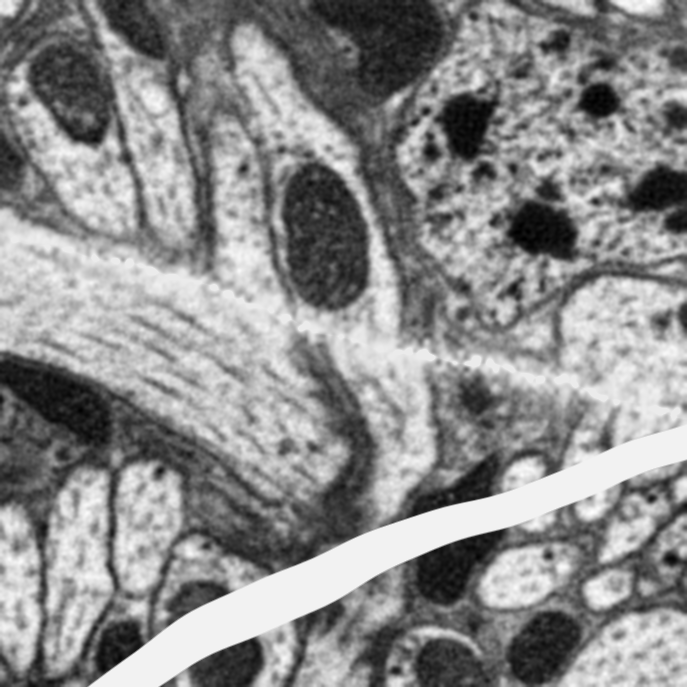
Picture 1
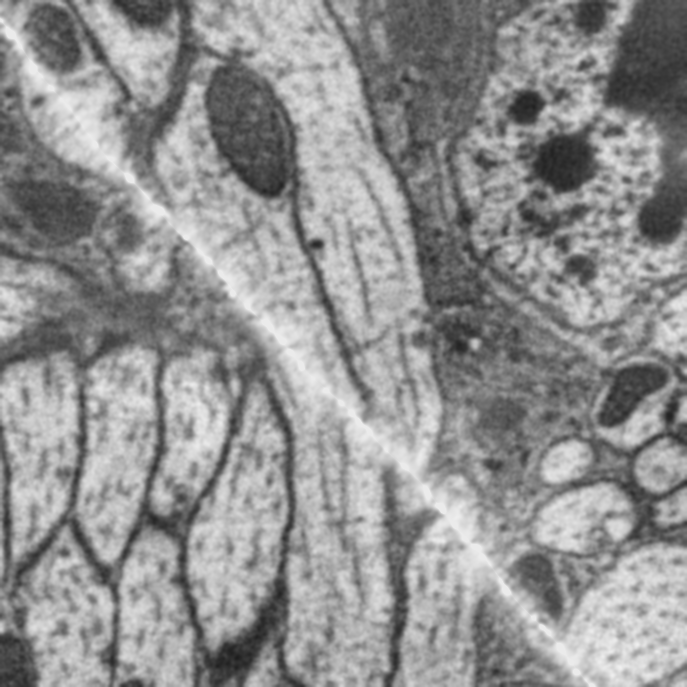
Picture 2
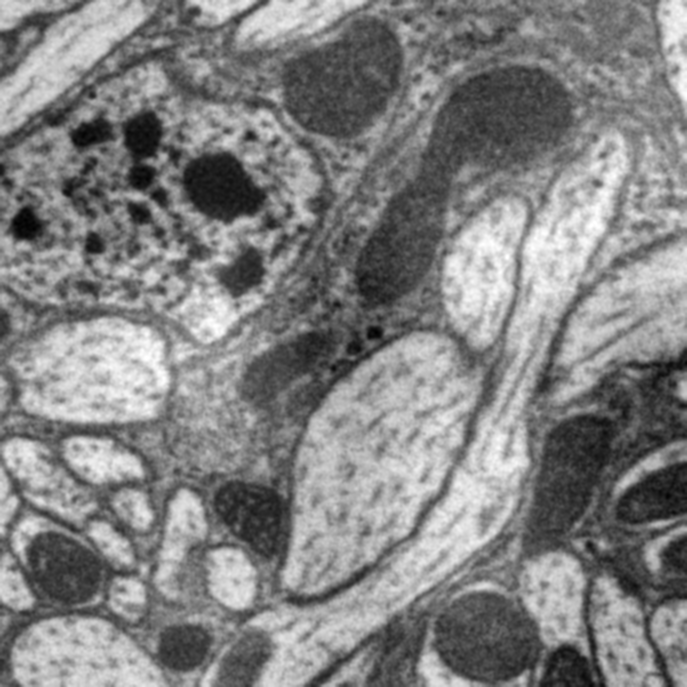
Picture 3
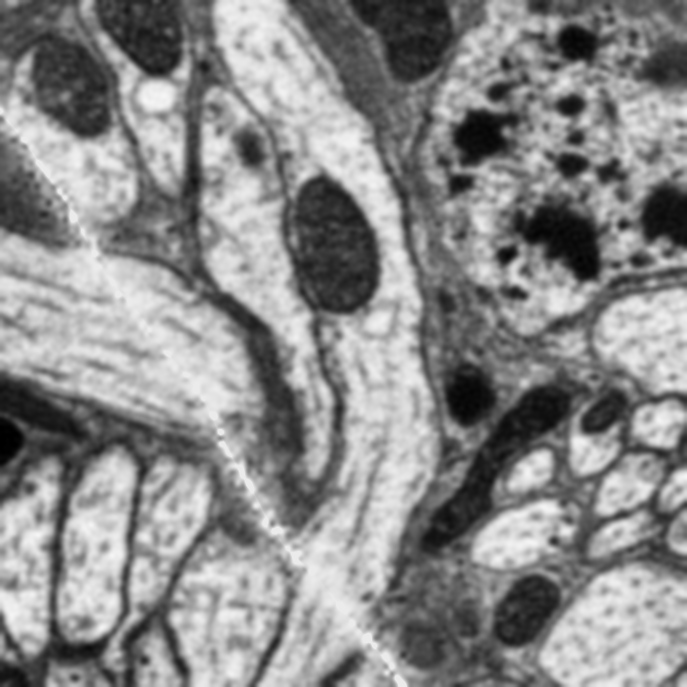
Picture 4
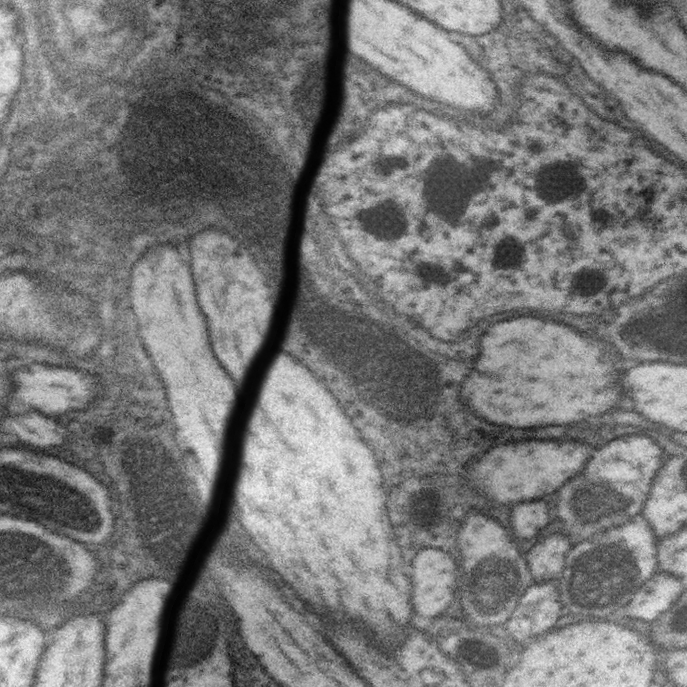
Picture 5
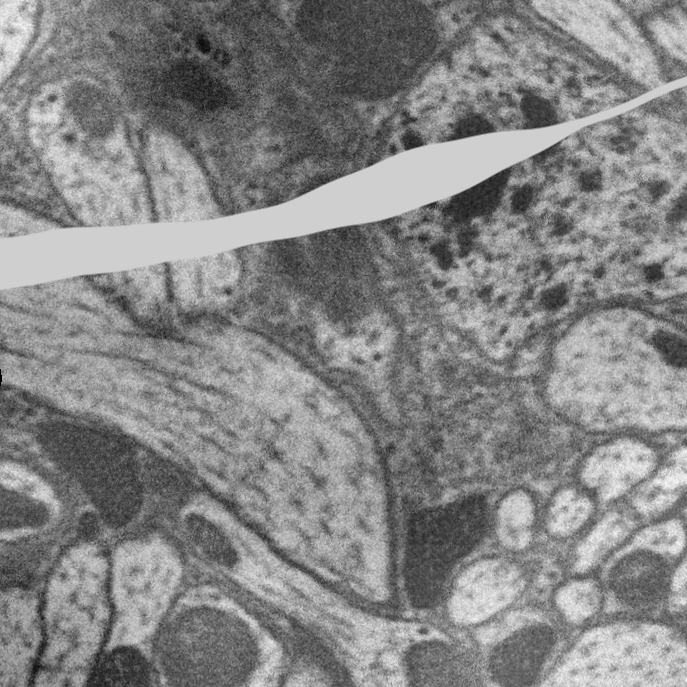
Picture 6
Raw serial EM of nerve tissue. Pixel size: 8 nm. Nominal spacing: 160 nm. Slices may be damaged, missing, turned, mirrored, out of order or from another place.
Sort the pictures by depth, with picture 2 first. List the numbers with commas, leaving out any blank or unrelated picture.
2, 4, 1, 6, 3, 5

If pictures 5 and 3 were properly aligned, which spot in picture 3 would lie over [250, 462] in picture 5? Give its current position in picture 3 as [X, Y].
[405, 471]

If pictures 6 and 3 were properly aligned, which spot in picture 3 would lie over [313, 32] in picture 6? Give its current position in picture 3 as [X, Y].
[369, 49]

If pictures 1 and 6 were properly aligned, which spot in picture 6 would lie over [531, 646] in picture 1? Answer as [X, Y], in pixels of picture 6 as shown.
[519, 647]

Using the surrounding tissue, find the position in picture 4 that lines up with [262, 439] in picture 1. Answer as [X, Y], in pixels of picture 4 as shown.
[253, 446]

